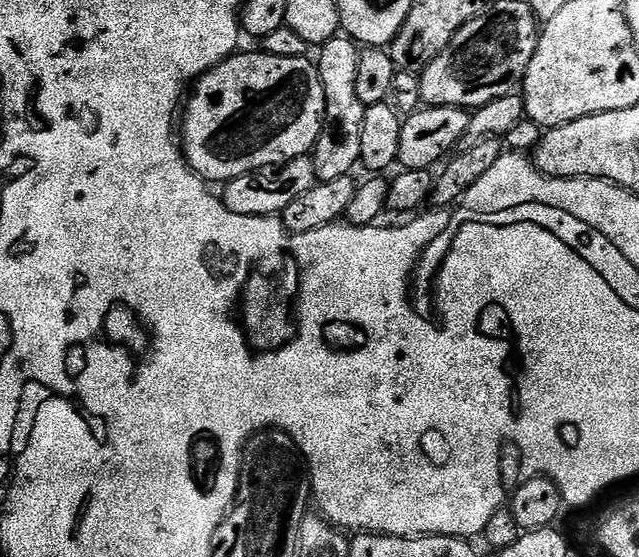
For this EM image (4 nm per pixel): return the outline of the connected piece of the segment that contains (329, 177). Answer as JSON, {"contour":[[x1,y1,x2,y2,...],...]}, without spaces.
{"contour":[[337,37,319,48,320,56,315,56,316,71,322,81,322,93,326,95,324,124,310,158,319,182,329,183,337,177,346,177,355,172,360,163,362,147,362,121,365,105,359,100,356,90,358,65,361,52,357,44,347,37]]}

